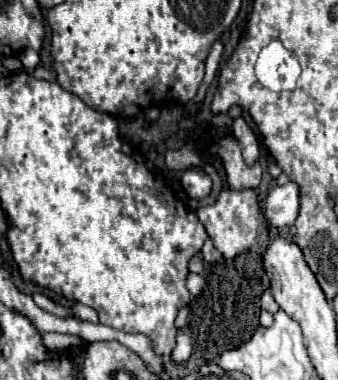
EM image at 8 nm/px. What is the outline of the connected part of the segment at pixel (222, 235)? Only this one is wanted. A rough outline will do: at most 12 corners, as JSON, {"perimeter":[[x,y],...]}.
{"perimeter":[[225,188],[201,224],[225,258],[257,242],[253,190]]}

